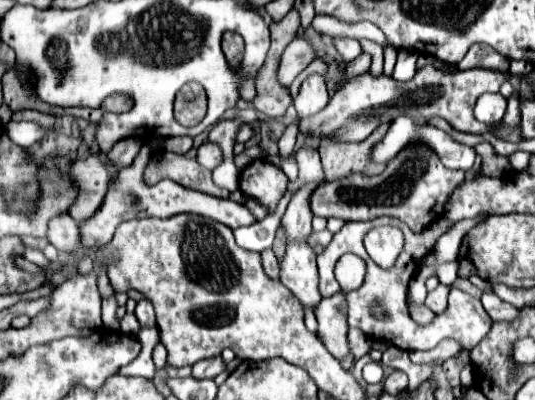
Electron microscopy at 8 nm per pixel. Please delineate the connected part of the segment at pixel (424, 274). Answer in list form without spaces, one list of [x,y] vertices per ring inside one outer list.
[[[435,265],[433,267],[420,266],[417,275],[411,279],[411,285],[409,285],[409,297],[417,303],[417,305],[423,305],[425,297],[427,297],[427,289],[425,289],[425,282],[427,278],[435,275]]]

